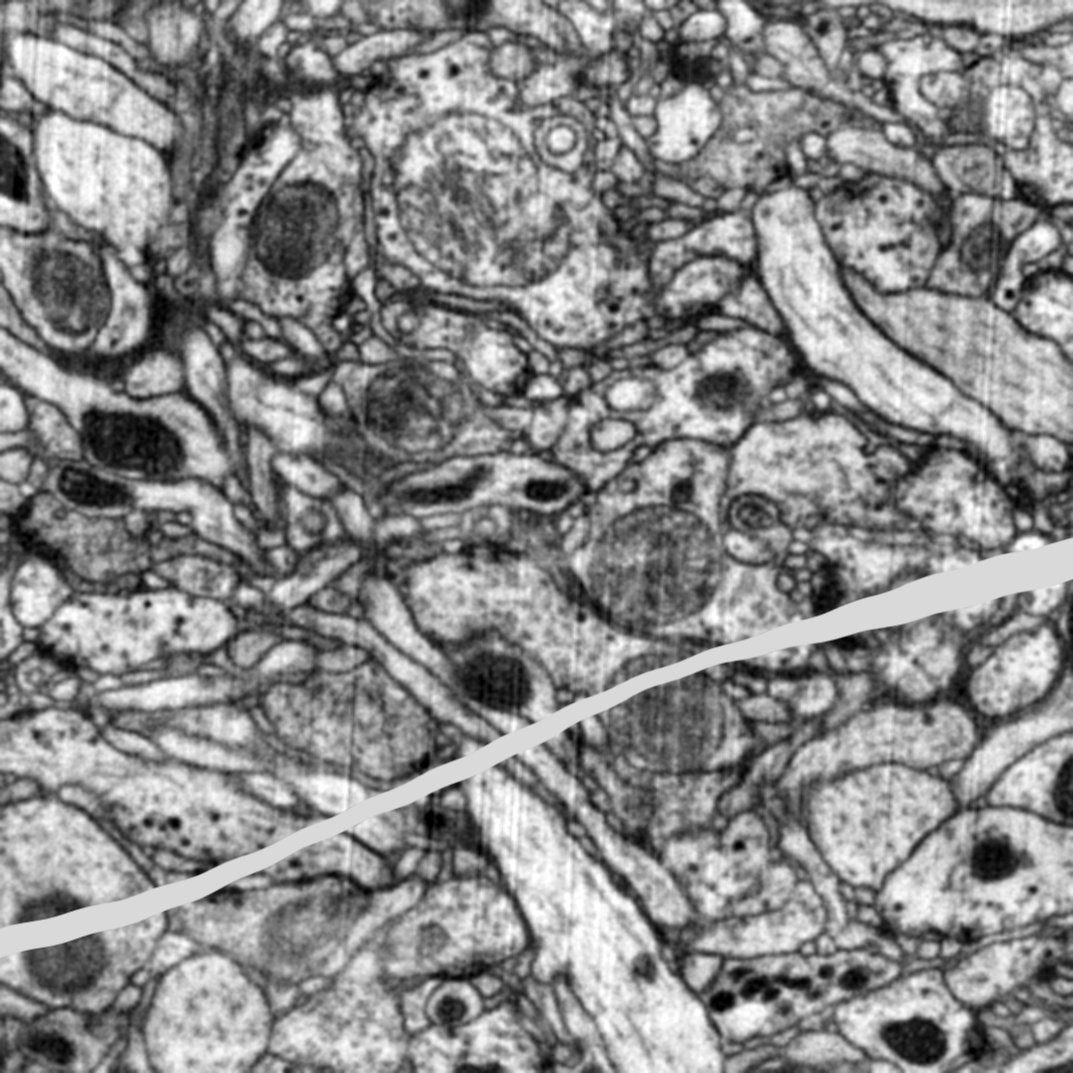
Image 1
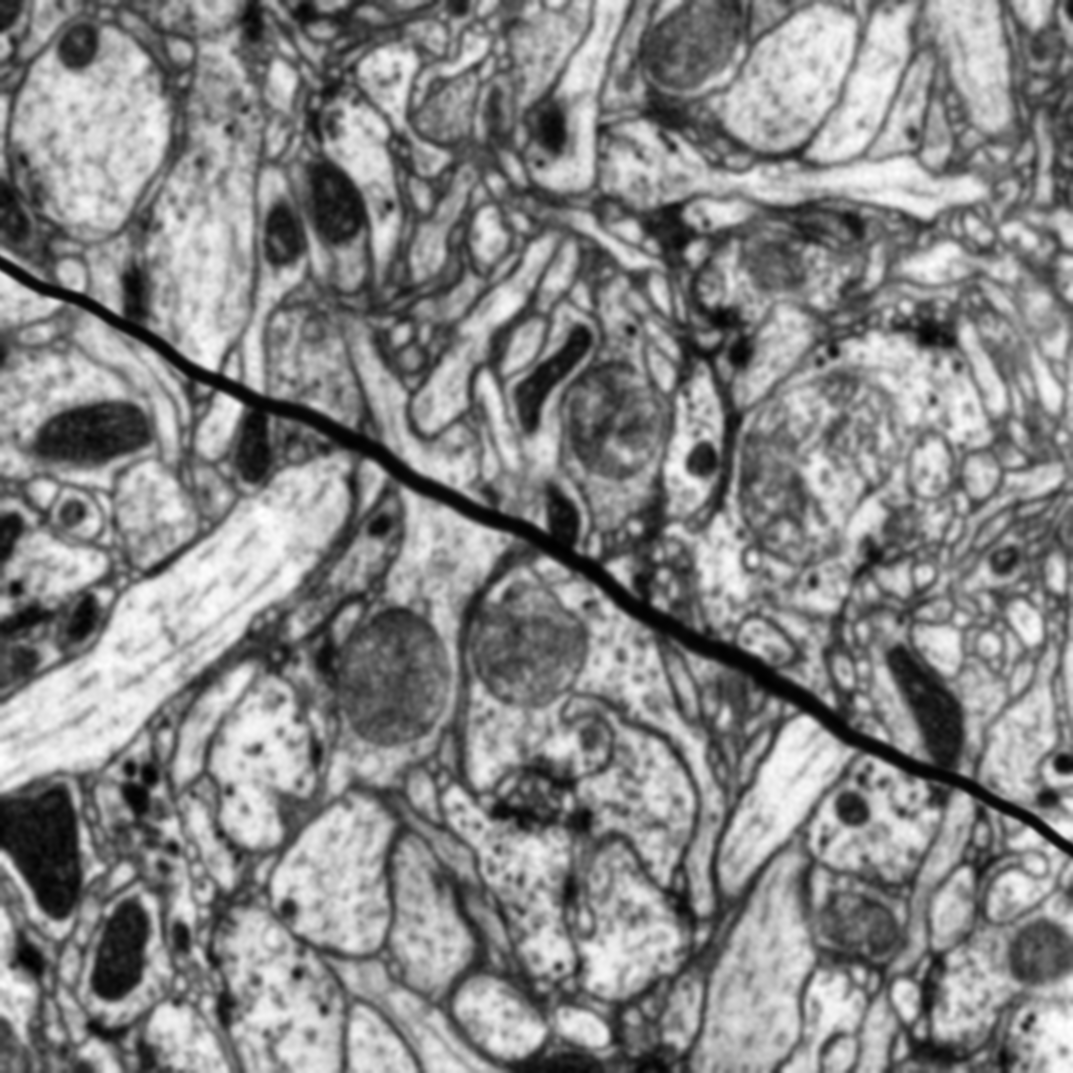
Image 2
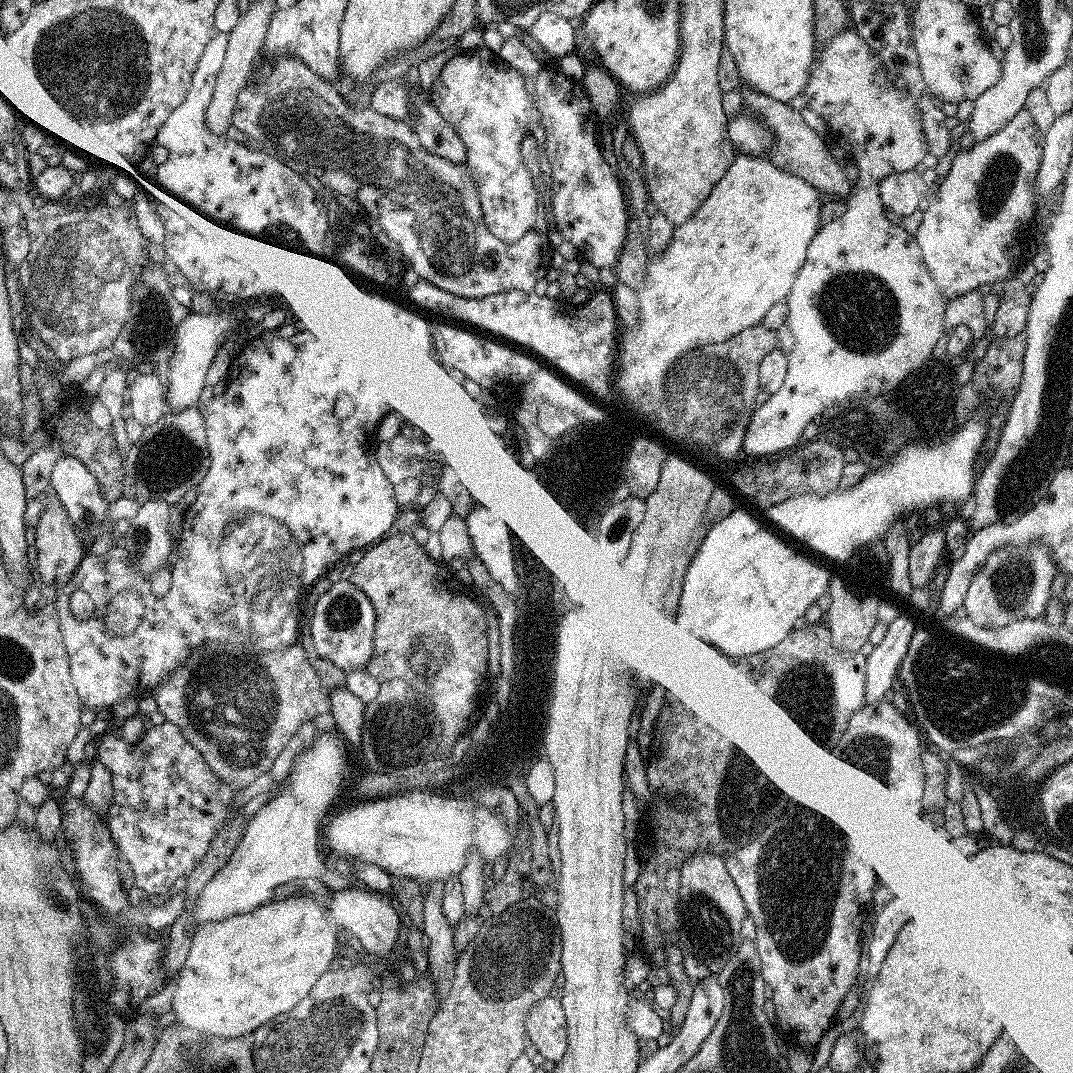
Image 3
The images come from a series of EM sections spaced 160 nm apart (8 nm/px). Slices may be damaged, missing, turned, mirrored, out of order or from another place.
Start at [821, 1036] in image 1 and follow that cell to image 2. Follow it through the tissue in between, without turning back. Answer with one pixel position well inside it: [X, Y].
[89, 915]

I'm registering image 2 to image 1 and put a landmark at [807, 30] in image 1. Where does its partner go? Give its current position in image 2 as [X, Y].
[1053, 750]

